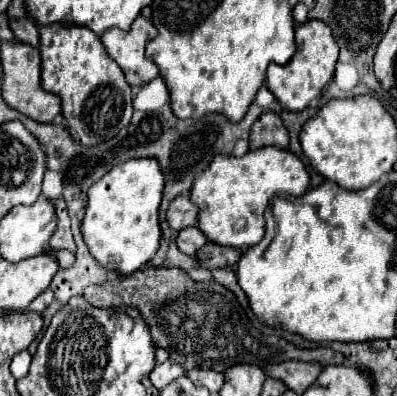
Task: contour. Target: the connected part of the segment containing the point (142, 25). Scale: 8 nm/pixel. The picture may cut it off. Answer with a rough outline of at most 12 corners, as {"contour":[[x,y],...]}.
{"contour":[[144,16],[130,32],[110,28],[102,34],[108,54],[132,86],[144,86],[160,74],[144,56],[157,34]]}

